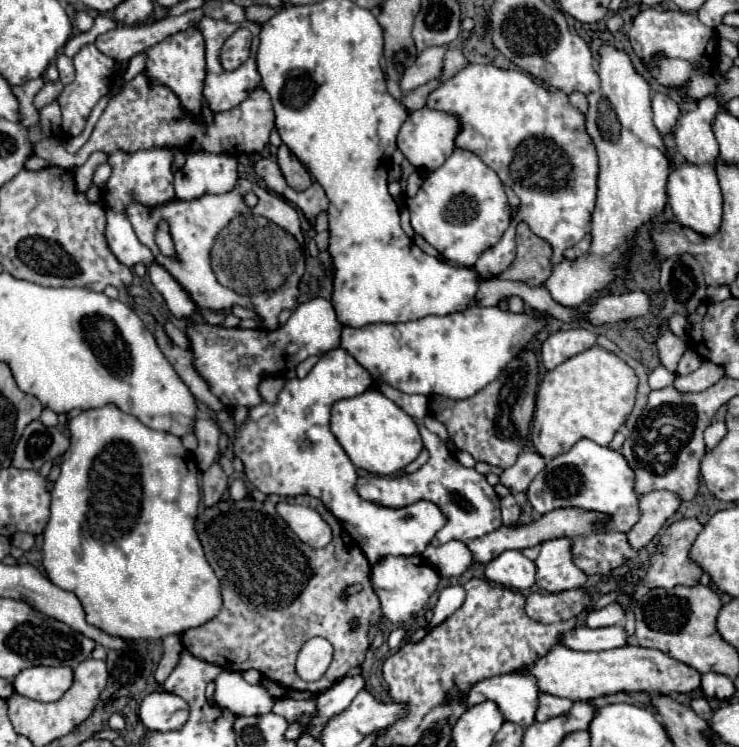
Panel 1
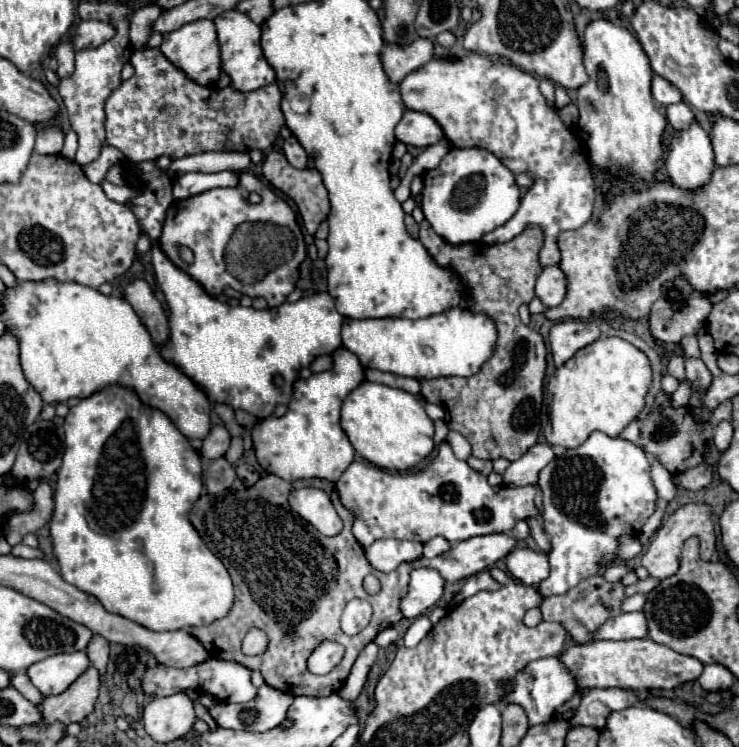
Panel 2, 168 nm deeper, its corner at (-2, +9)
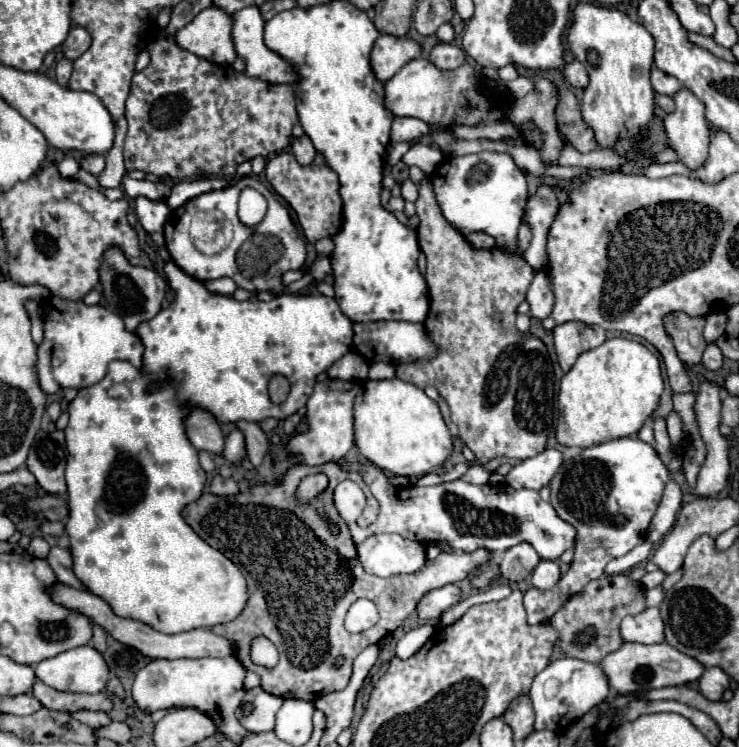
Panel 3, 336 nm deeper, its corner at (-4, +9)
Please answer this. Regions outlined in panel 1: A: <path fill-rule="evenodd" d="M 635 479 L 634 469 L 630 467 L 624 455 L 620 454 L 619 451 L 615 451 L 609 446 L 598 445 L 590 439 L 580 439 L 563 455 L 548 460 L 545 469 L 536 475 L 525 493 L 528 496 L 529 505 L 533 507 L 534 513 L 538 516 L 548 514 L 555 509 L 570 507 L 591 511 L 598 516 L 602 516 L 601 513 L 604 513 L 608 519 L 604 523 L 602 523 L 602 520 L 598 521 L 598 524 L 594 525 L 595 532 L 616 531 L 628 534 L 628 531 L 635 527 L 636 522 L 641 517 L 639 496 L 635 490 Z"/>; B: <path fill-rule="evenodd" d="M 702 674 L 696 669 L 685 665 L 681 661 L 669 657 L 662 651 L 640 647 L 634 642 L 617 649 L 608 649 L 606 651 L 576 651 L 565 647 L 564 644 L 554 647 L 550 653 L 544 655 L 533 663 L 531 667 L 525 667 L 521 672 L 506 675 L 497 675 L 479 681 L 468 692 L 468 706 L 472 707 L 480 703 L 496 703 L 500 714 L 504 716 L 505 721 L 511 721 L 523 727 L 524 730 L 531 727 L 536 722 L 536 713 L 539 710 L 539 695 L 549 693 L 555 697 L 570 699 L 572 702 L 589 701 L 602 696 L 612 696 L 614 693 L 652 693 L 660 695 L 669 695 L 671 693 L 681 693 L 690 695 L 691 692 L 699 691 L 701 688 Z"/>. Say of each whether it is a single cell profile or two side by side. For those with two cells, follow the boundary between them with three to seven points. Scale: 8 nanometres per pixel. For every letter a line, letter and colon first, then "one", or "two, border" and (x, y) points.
A: one
B: two, border (521, 671), (530, 673), (534, 677), (541, 692)

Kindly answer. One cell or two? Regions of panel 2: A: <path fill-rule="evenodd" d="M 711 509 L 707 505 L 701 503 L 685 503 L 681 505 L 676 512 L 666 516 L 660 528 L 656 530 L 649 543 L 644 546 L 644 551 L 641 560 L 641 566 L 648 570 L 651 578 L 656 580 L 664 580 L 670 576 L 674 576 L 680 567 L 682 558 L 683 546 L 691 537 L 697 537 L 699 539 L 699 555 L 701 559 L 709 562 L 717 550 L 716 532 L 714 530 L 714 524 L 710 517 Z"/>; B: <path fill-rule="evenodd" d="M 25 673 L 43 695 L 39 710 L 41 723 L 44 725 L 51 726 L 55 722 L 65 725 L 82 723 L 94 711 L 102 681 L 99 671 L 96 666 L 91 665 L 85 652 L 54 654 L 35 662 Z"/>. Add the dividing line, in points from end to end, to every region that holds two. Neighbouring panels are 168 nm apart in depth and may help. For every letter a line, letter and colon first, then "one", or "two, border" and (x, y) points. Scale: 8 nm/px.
A: one
B: two, border (91, 665), (60, 693), (43, 697)

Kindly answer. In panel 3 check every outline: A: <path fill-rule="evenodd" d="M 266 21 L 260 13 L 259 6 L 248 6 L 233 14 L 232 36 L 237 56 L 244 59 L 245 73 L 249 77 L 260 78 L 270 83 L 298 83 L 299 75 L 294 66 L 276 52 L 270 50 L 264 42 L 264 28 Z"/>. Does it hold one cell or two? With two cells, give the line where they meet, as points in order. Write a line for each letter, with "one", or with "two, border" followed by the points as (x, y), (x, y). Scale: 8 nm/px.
A: one

